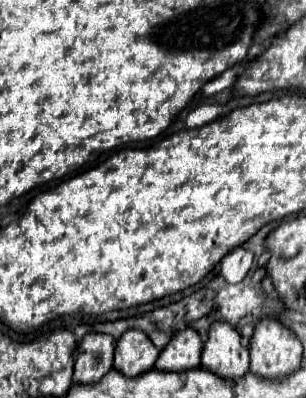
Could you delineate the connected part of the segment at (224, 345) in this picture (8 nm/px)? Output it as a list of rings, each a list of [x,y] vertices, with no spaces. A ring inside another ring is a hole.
[[[215,322],[211,326],[201,368],[227,380],[239,380],[249,372],[249,352],[241,346],[241,338],[231,324]]]

